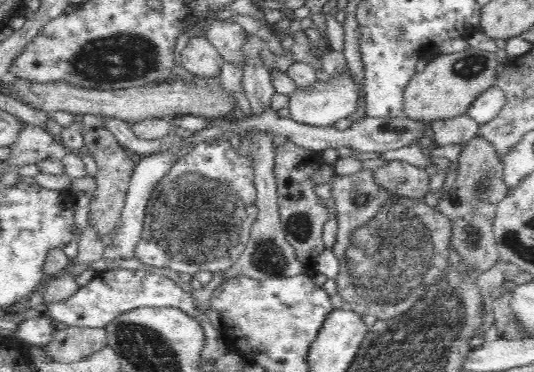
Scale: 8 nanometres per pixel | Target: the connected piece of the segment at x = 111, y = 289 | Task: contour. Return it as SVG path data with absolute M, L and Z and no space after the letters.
M118 269L96 272L96 276L86 285L80 286L80 290L70 300L45 302L42 308L48 310L51 318L64 322L66 326L105 328L119 314L129 310L162 306L178 308L194 319L200 316L198 304L190 293L185 292L174 280L146 270Z

